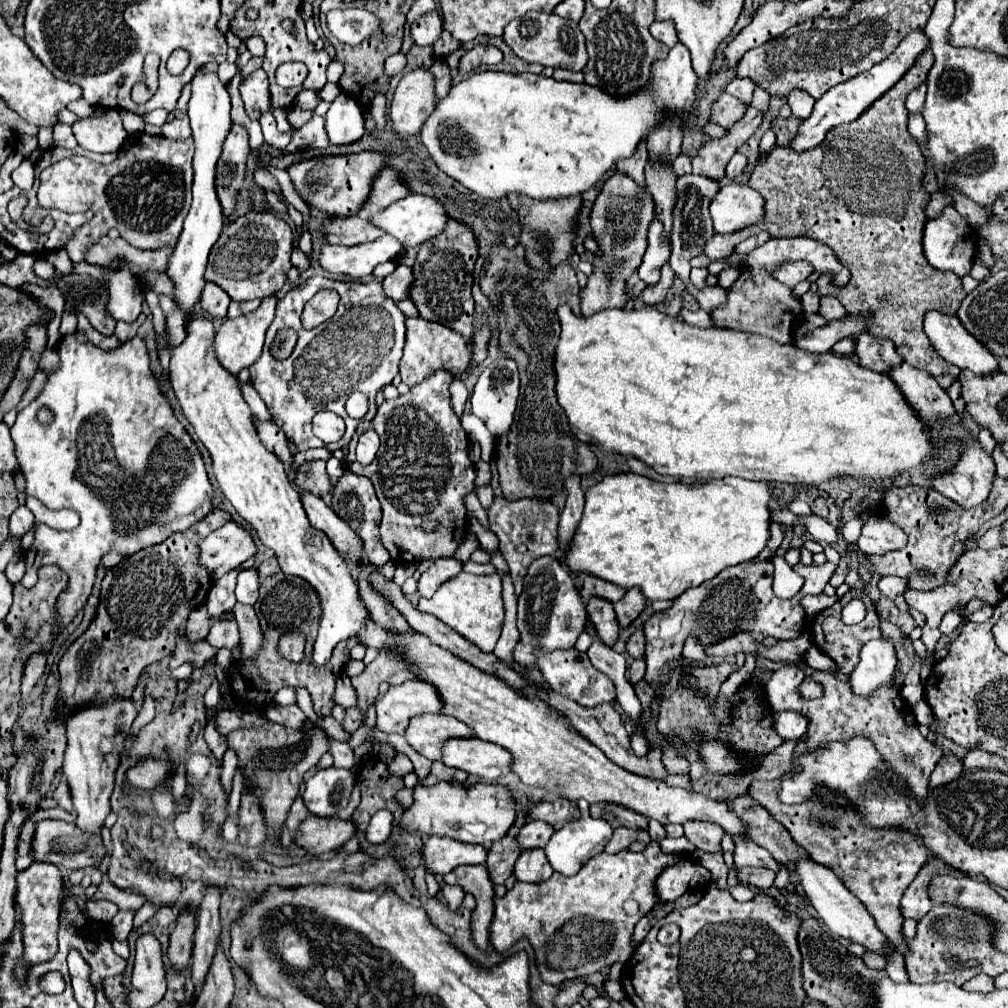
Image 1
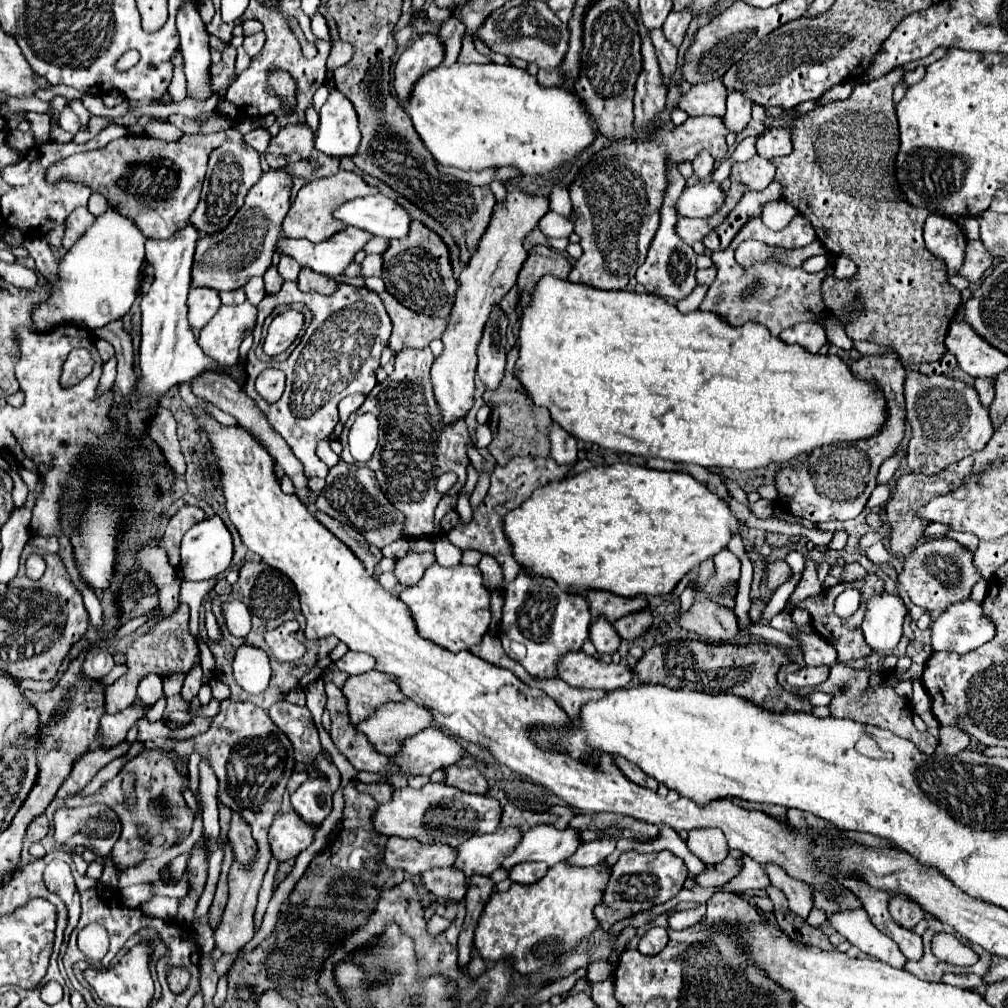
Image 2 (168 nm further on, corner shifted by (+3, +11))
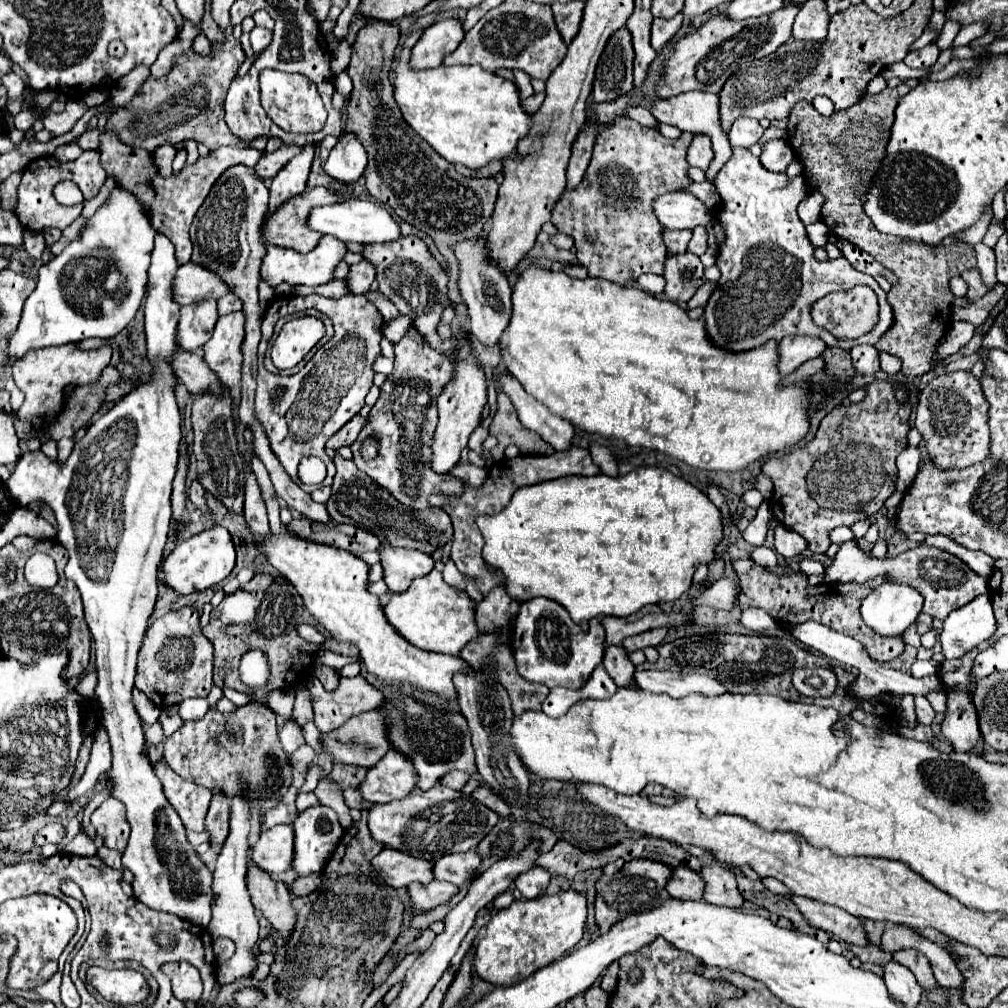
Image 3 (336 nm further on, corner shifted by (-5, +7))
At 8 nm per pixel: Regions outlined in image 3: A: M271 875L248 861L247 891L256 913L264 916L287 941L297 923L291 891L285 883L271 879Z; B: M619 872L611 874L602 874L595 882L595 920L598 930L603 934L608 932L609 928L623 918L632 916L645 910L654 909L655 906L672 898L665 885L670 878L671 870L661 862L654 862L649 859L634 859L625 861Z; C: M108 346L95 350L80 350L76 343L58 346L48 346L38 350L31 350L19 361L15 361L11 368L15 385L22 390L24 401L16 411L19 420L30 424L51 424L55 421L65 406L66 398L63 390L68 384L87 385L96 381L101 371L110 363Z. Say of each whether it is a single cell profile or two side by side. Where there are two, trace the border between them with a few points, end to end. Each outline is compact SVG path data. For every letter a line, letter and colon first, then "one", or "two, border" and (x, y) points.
A: one
B: one
C: one

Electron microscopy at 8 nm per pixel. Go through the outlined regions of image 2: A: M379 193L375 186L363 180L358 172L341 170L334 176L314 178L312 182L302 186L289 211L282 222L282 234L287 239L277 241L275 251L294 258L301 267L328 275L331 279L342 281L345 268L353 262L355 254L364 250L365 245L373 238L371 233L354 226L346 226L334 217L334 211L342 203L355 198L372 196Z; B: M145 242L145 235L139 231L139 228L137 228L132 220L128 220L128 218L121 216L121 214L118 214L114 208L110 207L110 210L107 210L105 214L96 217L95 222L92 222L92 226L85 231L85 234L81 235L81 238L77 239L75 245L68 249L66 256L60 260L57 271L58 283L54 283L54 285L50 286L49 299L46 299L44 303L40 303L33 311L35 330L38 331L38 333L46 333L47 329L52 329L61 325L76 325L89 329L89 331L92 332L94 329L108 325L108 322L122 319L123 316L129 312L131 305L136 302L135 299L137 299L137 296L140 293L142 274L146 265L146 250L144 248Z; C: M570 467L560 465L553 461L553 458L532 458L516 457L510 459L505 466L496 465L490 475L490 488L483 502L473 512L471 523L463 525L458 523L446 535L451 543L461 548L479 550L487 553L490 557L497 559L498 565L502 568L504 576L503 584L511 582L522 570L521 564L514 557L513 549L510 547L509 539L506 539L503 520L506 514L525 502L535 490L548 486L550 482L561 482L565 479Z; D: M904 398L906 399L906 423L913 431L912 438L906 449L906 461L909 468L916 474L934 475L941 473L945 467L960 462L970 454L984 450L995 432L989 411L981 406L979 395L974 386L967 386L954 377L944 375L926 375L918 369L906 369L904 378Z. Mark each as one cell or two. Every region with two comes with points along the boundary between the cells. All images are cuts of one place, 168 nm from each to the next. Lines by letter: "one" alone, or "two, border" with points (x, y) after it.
A: two, border (346, 226), (318, 242), (305, 238), (288, 238)
B: one
C: one
D: one

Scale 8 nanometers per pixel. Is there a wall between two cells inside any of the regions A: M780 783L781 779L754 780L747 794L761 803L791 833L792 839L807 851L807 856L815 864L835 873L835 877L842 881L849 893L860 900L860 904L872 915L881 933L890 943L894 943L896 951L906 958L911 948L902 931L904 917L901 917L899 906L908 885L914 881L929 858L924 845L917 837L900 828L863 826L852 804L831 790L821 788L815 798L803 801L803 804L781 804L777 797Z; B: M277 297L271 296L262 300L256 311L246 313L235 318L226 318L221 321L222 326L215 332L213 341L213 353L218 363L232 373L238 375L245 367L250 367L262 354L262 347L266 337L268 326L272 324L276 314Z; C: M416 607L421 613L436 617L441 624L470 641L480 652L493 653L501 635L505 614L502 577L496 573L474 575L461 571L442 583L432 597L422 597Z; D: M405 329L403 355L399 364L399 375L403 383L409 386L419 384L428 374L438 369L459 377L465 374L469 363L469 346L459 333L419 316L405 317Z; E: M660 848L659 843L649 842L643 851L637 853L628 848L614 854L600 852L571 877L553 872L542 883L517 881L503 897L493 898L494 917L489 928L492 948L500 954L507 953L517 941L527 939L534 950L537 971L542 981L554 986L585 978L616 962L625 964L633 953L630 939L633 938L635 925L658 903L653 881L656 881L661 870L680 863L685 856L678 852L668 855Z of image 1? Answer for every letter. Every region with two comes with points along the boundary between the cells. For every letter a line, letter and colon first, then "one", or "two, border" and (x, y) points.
A: one
B: one
C: one
D: one
E: one

